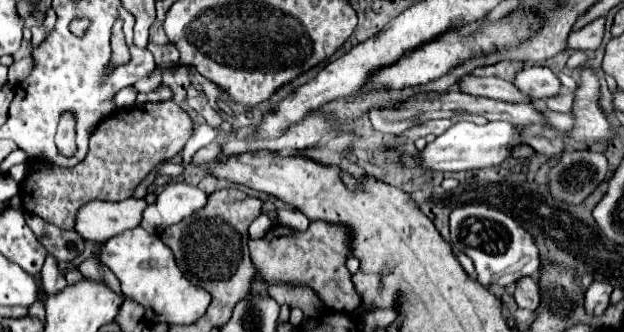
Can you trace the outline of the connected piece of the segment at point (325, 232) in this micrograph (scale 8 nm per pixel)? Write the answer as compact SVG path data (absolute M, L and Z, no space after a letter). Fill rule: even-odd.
M310 222L306 232L272 226L264 238L250 240L248 246L258 274L258 280L250 288L250 296L254 296L254 292L258 292L258 296L266 296L270 284L310 284L310 288L318 292L318 298L336 312L350 312L360 306L360 298L350 282L350 272L344 266L344 260L350 256L350 240L342 226Z

